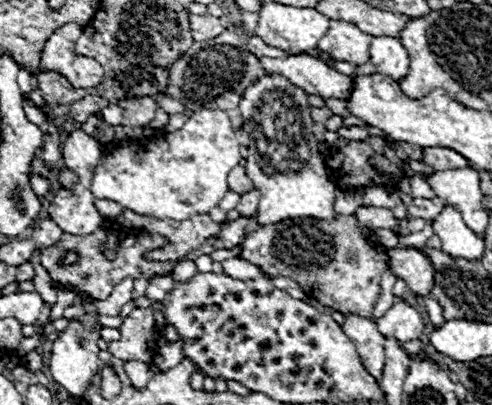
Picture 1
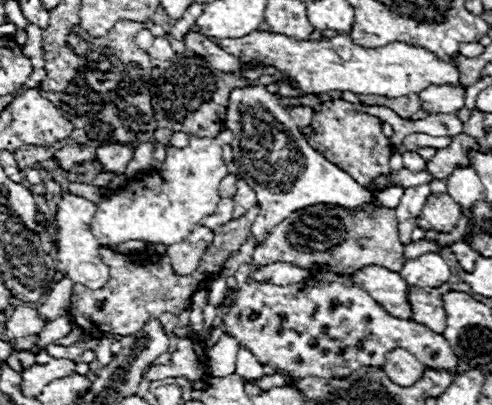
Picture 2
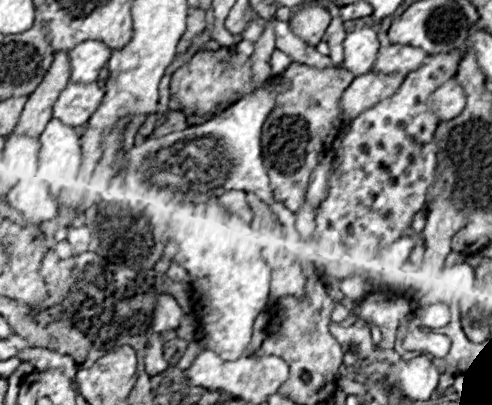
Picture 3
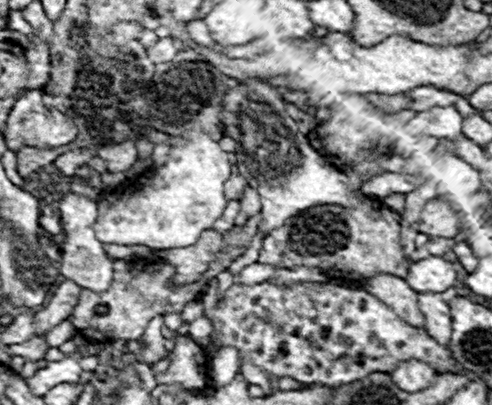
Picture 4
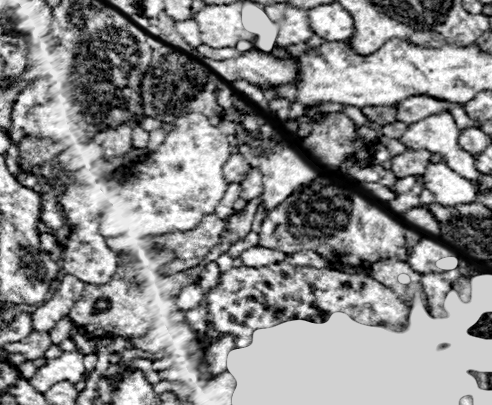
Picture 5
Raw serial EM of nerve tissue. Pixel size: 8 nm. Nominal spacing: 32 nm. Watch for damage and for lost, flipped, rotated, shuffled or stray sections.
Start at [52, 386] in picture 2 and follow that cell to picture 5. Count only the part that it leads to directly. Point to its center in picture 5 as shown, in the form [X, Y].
[61, 397]

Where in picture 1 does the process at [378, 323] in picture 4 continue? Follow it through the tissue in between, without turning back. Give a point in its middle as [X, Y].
[244, 331]

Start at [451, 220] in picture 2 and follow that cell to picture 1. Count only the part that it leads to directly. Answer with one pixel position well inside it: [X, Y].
[415, 268]

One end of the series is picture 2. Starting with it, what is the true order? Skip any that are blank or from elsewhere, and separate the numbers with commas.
2, 3, 4, 5, 1

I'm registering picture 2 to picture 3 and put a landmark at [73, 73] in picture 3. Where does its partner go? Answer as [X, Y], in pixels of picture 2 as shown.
[316, 5]

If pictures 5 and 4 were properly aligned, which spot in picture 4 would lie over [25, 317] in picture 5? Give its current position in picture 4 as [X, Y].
[24, 321]

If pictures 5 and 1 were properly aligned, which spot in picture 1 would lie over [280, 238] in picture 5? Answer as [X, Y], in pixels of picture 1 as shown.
[263, 257]

